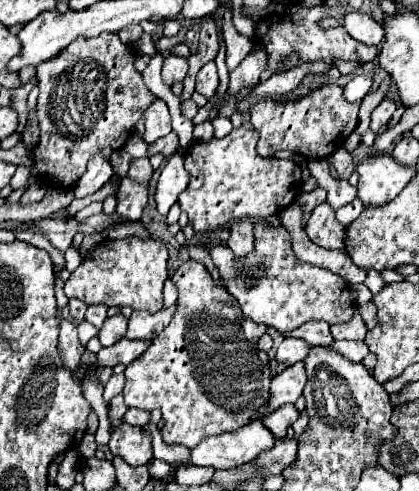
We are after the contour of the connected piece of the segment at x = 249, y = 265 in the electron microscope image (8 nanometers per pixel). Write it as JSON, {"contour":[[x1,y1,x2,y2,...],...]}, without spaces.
{"contour":[[268,221,254,223,256,247,252,255,236,259,232,249,226,245,216,245,210,249,212,261,220,271,224,289,238,301,242,315,256,323,278,329,280,333,292,331,306,321,326,321,346,323,356,313,354,297,350,295,350,285,336,273,304,263,296,259,290,243,290,233,282,225,272,225]]}

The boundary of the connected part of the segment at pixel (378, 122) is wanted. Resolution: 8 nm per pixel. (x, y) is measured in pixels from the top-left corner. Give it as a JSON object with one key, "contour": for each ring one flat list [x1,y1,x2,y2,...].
{"contour":[[382,99,382,103,372,111,372,121,370,121,370,129,376,133,380,127,384,127,392,115,394,115,394,109,396,109,396,103,392,99]]}

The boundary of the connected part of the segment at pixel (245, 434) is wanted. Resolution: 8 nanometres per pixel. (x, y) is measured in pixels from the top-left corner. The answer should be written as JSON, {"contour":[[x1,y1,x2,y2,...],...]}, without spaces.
{"contour":[[256,419,248,423,248,427,240,427,240,431,208,437,198,443,198,447,190,451,188,465,212,465,214,469,232,469,252,461,272,445,274,435,262,425,262,421]]}

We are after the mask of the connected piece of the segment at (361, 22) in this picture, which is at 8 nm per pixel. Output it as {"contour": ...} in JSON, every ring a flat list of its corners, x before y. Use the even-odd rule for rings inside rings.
{"contour":[[352,11,346,13,344,19,340,19,340,25,348,31,348,35,364,45,380,45,384,39,384,29,378,21,374,21,370,15]]}

